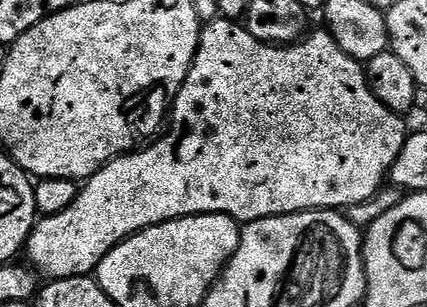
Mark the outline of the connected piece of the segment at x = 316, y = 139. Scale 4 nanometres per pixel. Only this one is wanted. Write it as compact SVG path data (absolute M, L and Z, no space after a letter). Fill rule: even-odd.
M232 19L209 21L201 28L200 45L196 49L196 58L192 61L190 71L176 93L170 106L171 116L176 122L168 134L165 132L159 139L134 153L116 157L102 166L96 174L79 186L74 203L66 211L58 211L49 217L41 216L32 233L28 236L26 254L32 262L31 268L37 274L48 279L61 277L86 277L95 274L104 256L116 245L143 229L173 221L179 217L197 217L199 213L224 213L241 223L261 221L263 217L281 217L287 213L305 213L307 209L347 210L350 205L357 205L380 192L385 184L386 175L391 174L392 165L404 146L406 130L405 118L398 113L391 113L385 105L378 103L374 91L368 86L368 74L361 62L355 61L326 31L309 32L303 39L290 45L267 45L264 41L254 39L243 24Z

